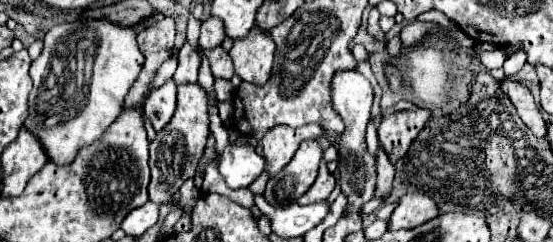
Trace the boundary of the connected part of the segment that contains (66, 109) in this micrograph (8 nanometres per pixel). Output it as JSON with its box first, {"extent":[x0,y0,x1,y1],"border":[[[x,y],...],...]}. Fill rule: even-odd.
{"extent":[24,21,144,165],"border":[[[72,21],[54,25],[44,37],[42,55],[32,61],[34,89],[28,99],[24,127],[42,143],[50,163],[70,165],[82,147],[102,139],[110,123],[122,113],[122,103],[144,63],[136,45],[136,31],[110,21]],[[86,59],[92,59],[92,79],[86,101]]]}

